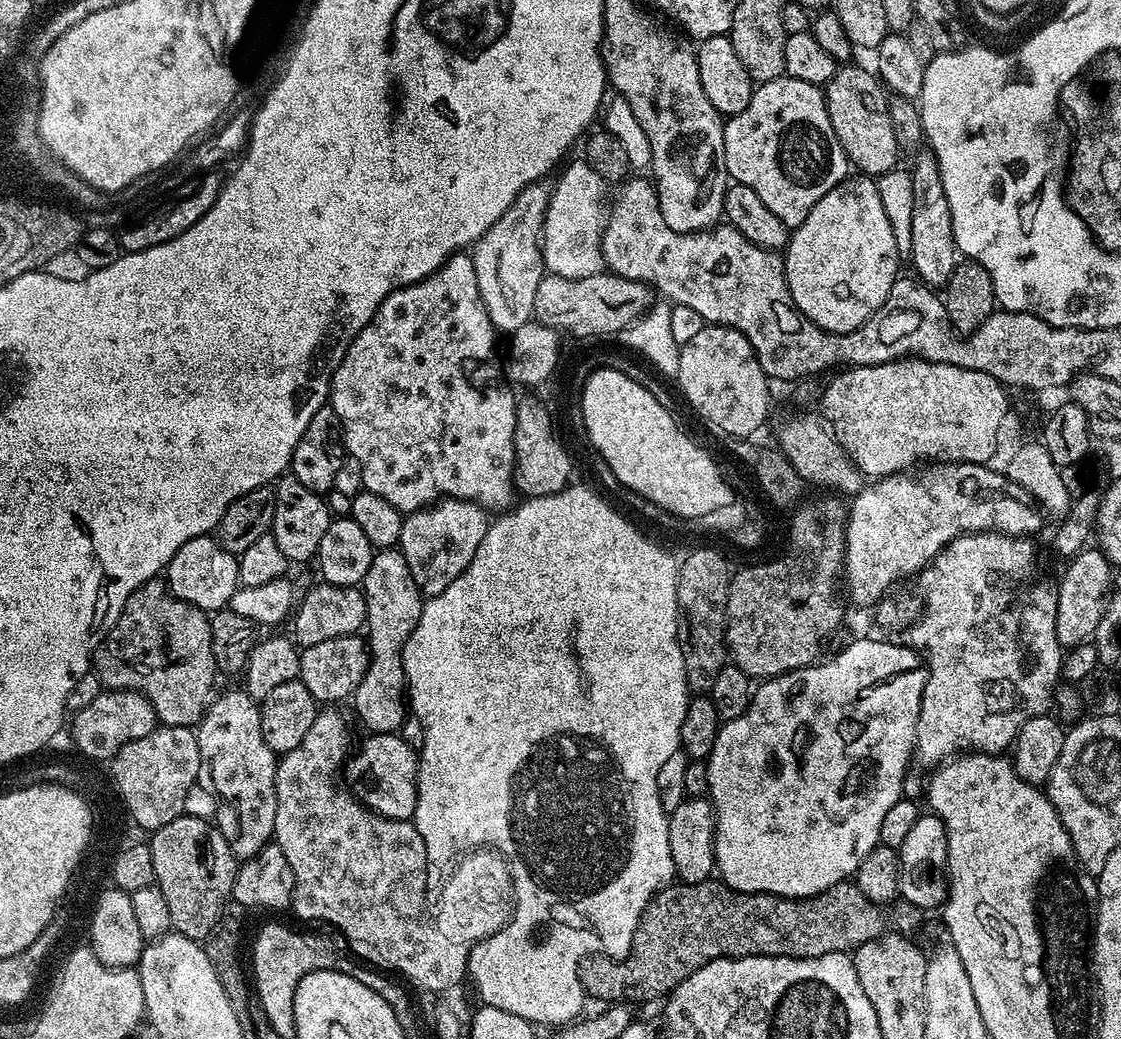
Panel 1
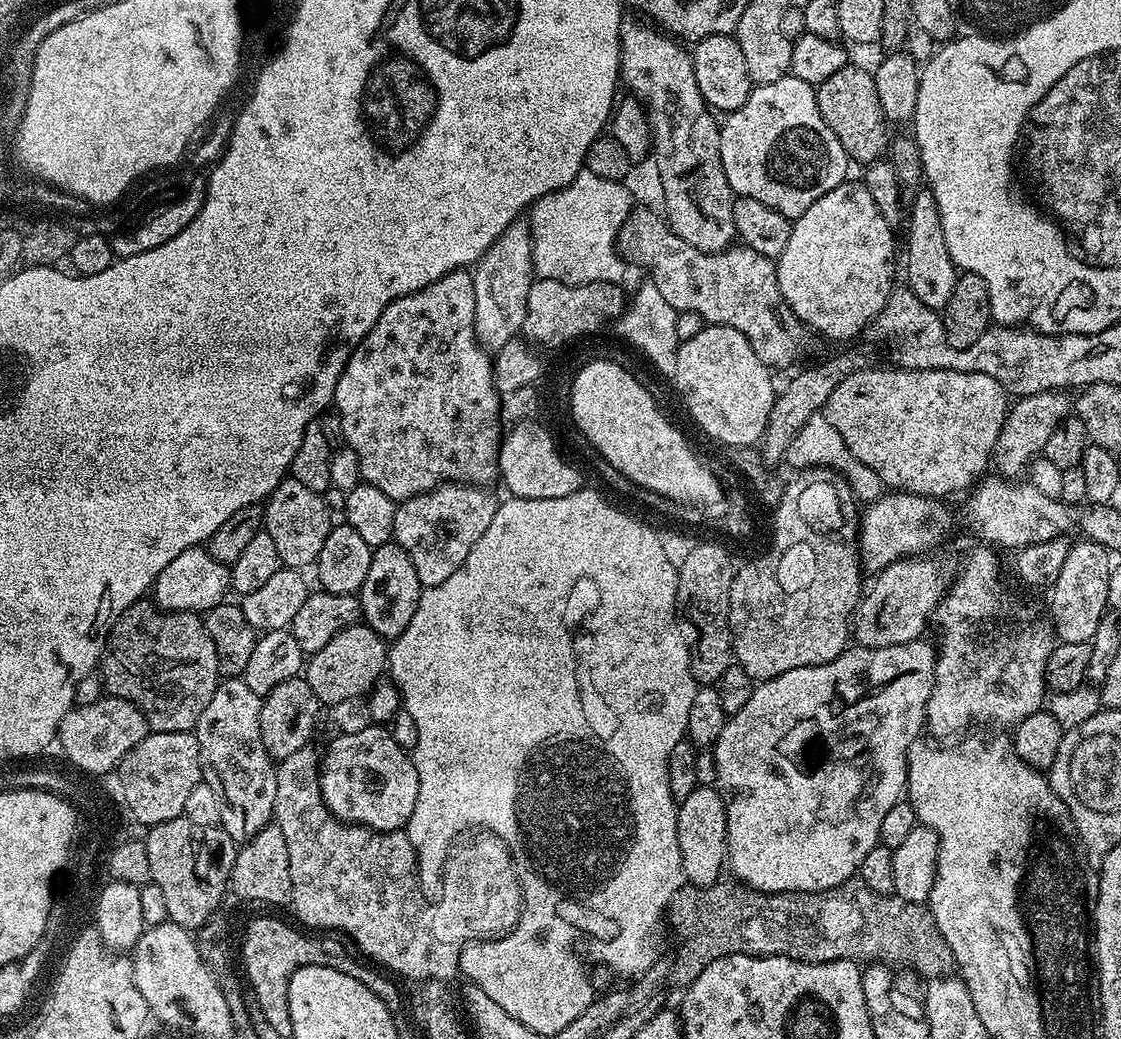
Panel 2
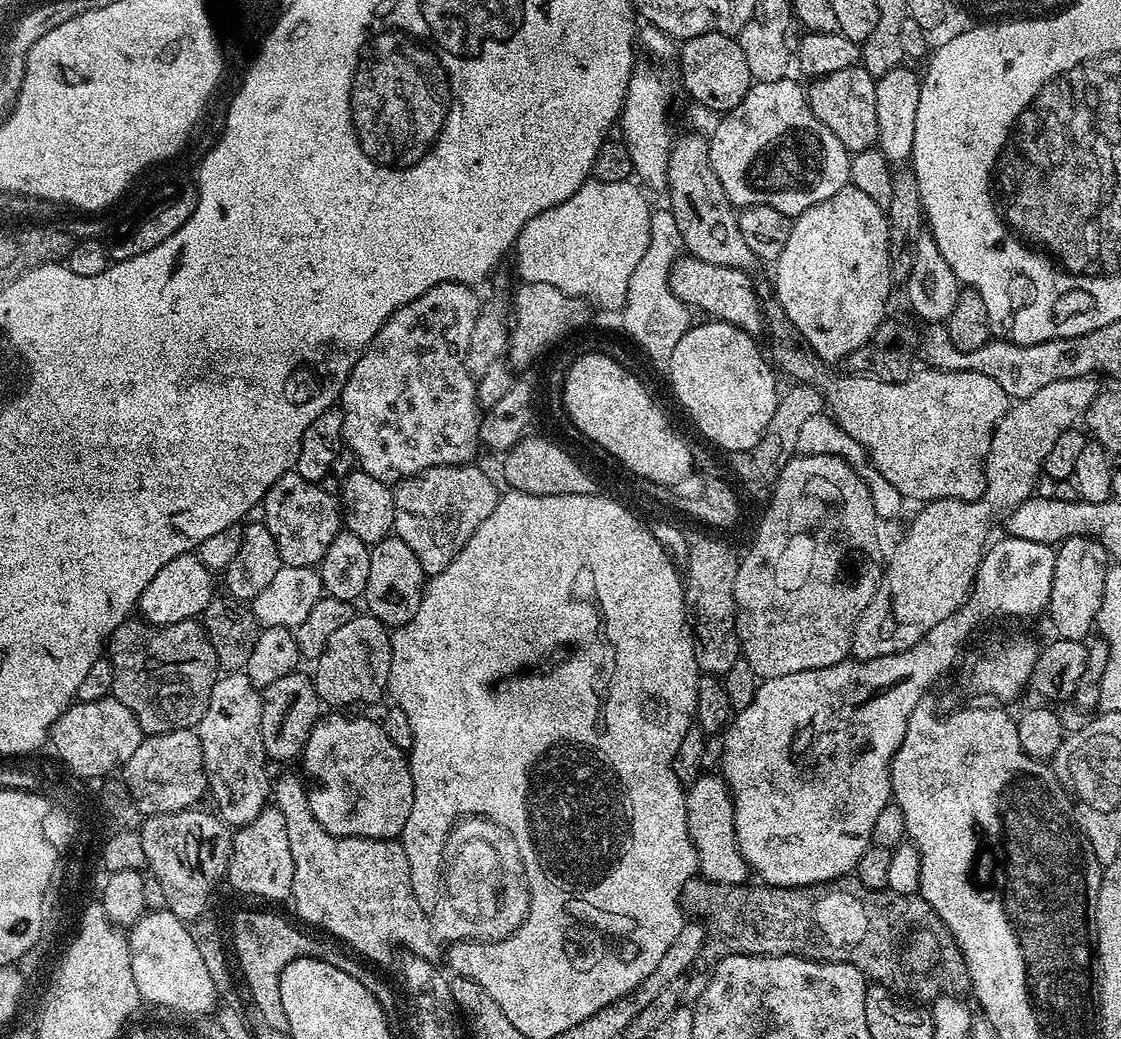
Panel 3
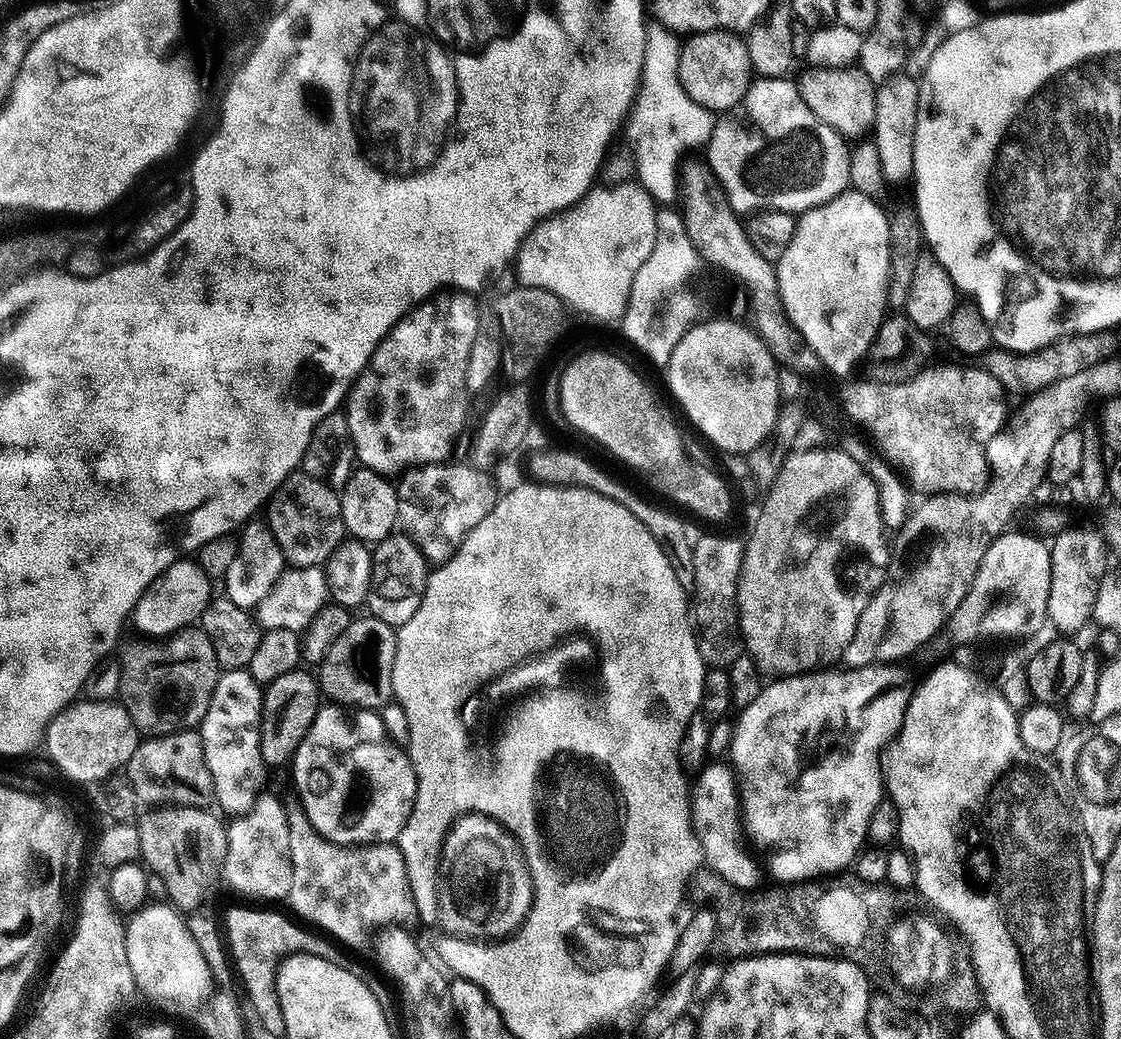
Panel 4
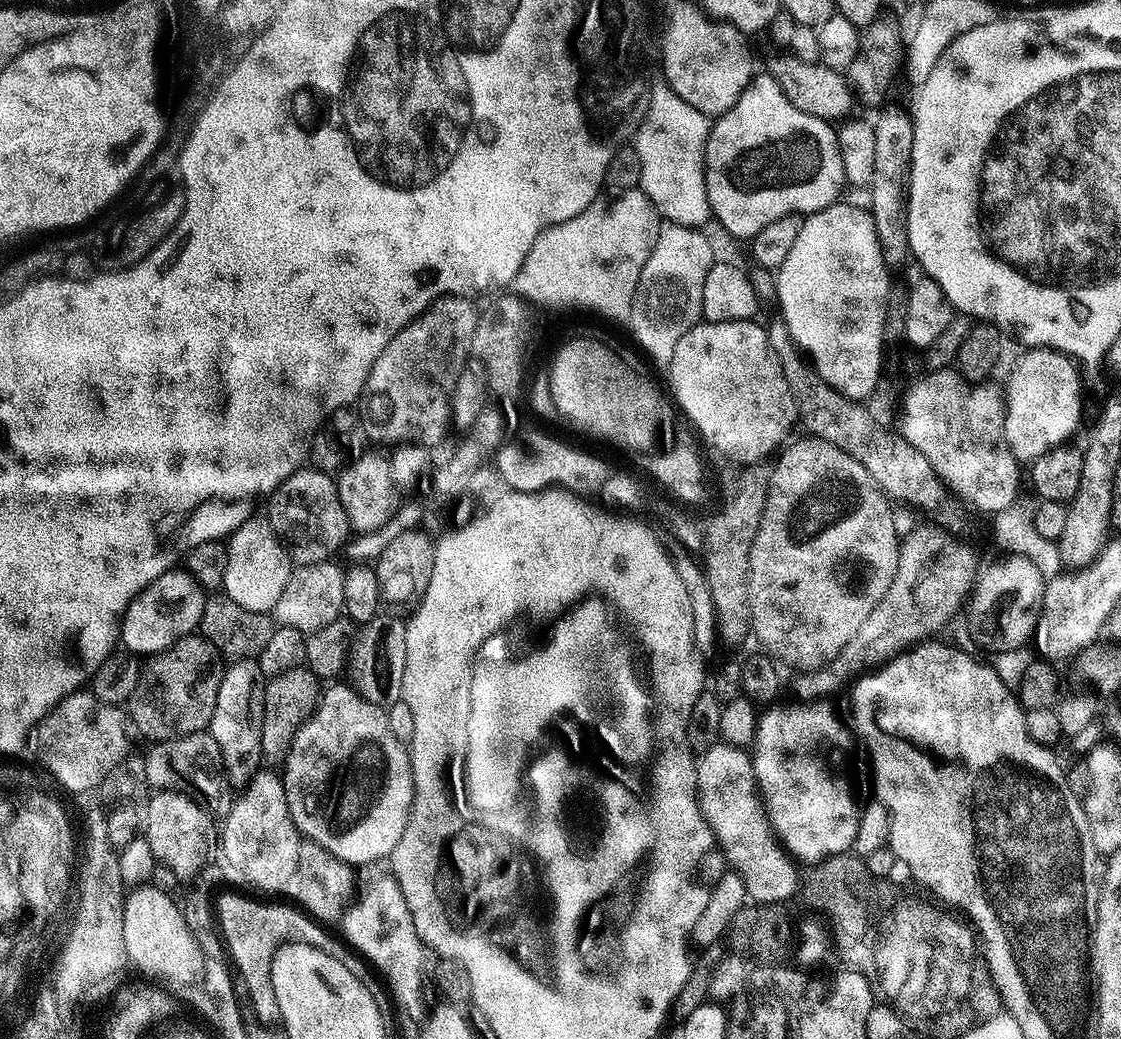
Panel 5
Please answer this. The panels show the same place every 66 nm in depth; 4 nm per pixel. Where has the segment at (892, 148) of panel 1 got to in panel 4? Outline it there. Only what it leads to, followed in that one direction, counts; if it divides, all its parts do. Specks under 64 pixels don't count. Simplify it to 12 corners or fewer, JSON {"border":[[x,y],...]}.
{"border":[[805,67],[800,101],[845,138],[871,133],[876,88],[859,67]]}

